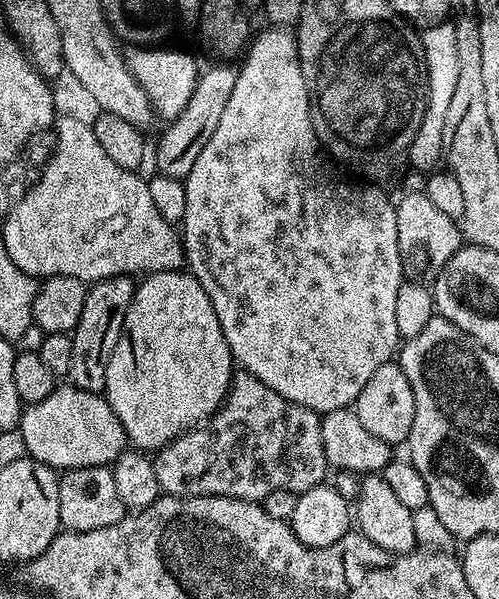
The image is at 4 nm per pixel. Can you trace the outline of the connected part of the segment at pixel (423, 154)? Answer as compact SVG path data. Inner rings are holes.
M441 21L425 26L420 35L422 63L426 68L426 110L422 125L414 137L414 145L410 145L408 161L413 168L417 167L418 170L424 171L423 173L431 172L441 162L444 154L442 128L446 126L446 112L454 93L454 85L458 82L458 48L455 29L455 22Z

